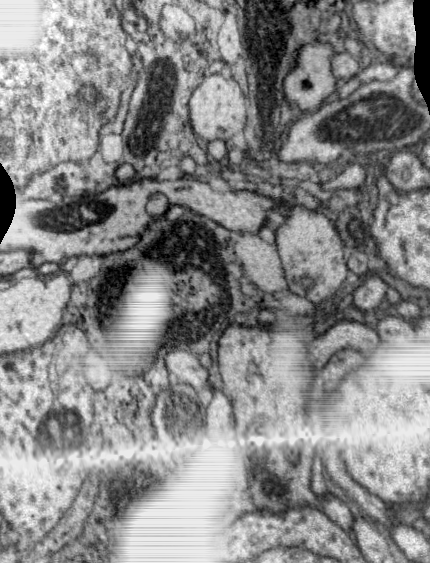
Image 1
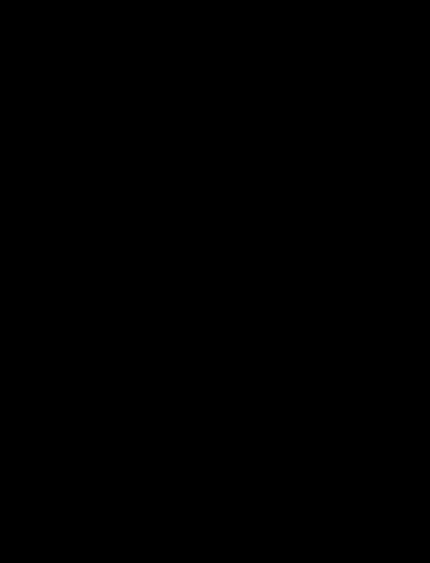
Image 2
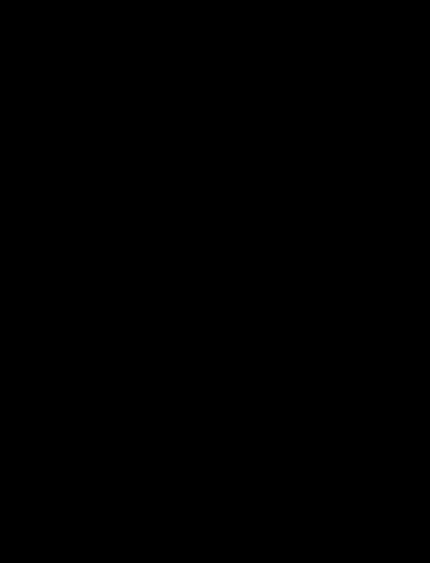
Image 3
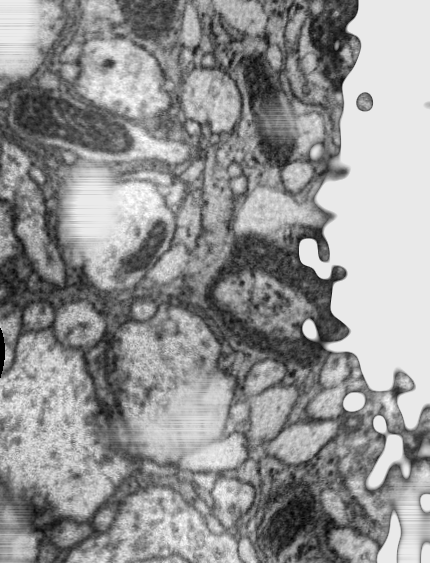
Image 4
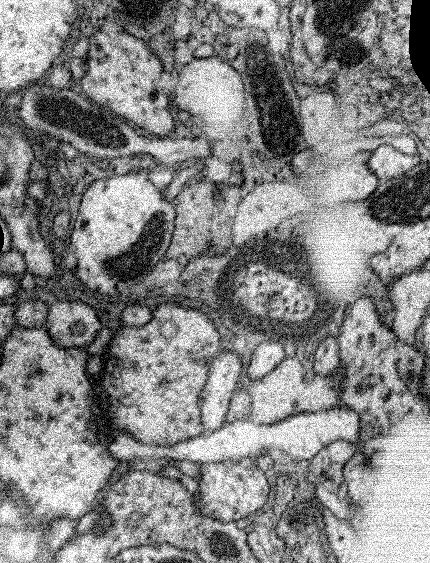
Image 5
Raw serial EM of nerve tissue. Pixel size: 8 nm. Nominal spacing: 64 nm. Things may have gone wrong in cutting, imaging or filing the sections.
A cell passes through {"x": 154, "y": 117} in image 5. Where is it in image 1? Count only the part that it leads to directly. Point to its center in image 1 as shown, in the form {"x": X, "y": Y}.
{"x": 311, "y": 84}

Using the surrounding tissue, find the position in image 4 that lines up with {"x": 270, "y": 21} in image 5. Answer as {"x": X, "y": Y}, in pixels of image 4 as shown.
{"x": 267, "y": 33}

